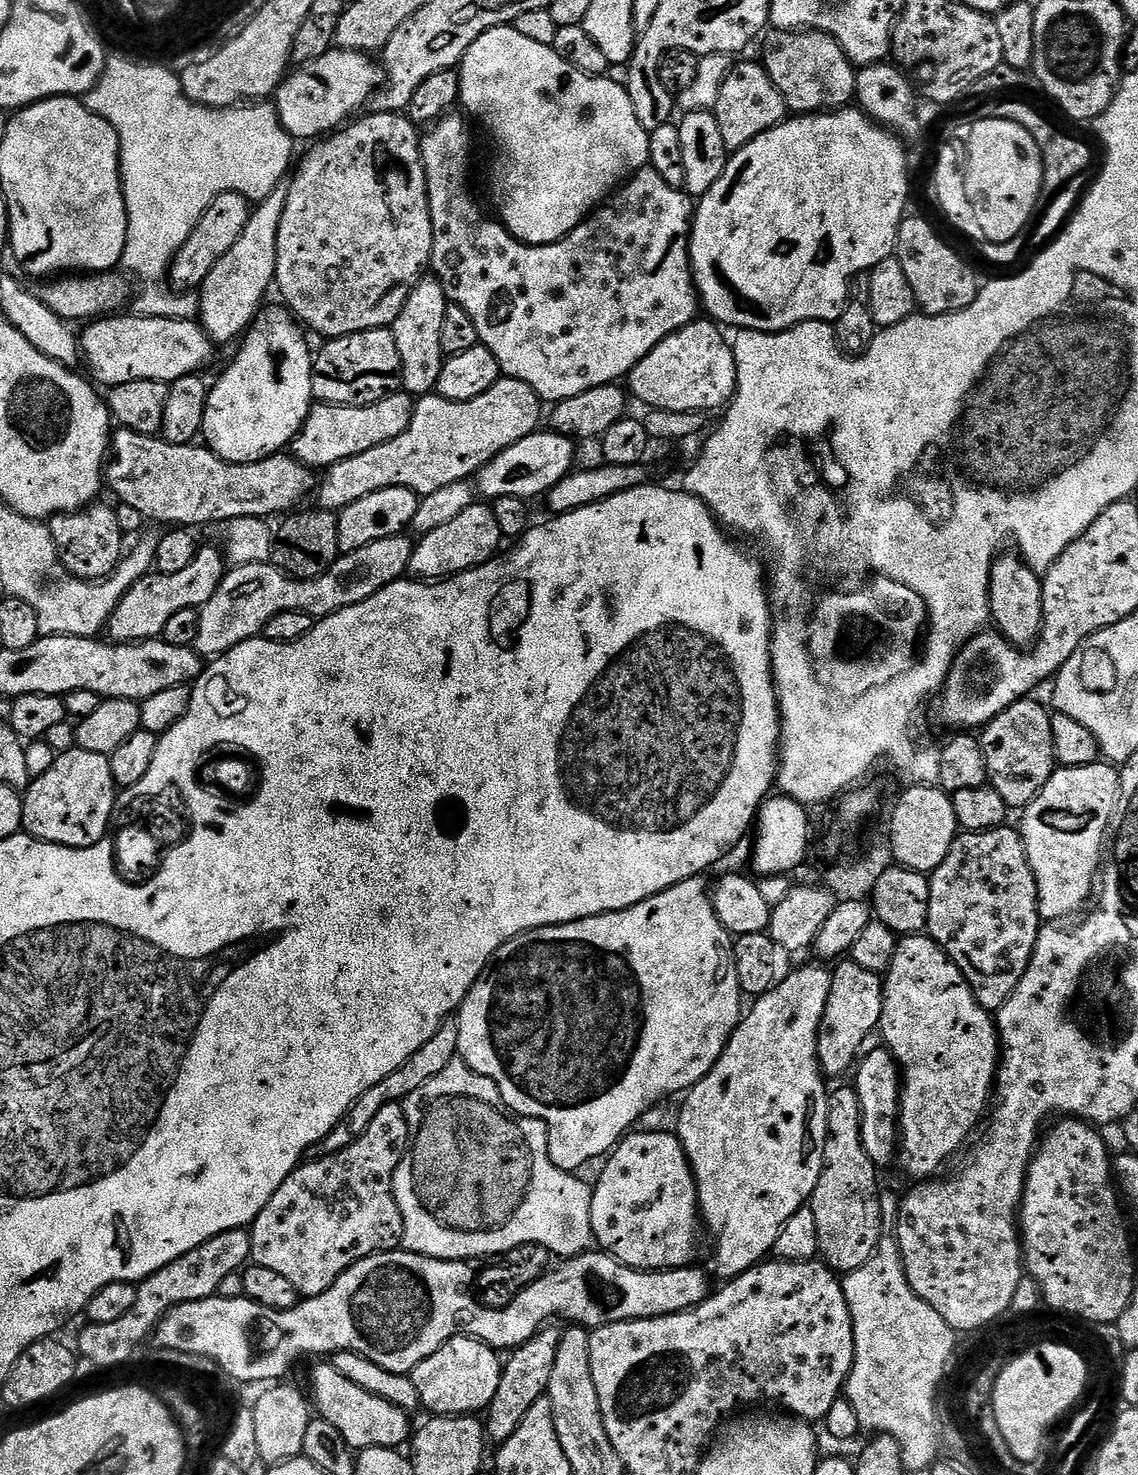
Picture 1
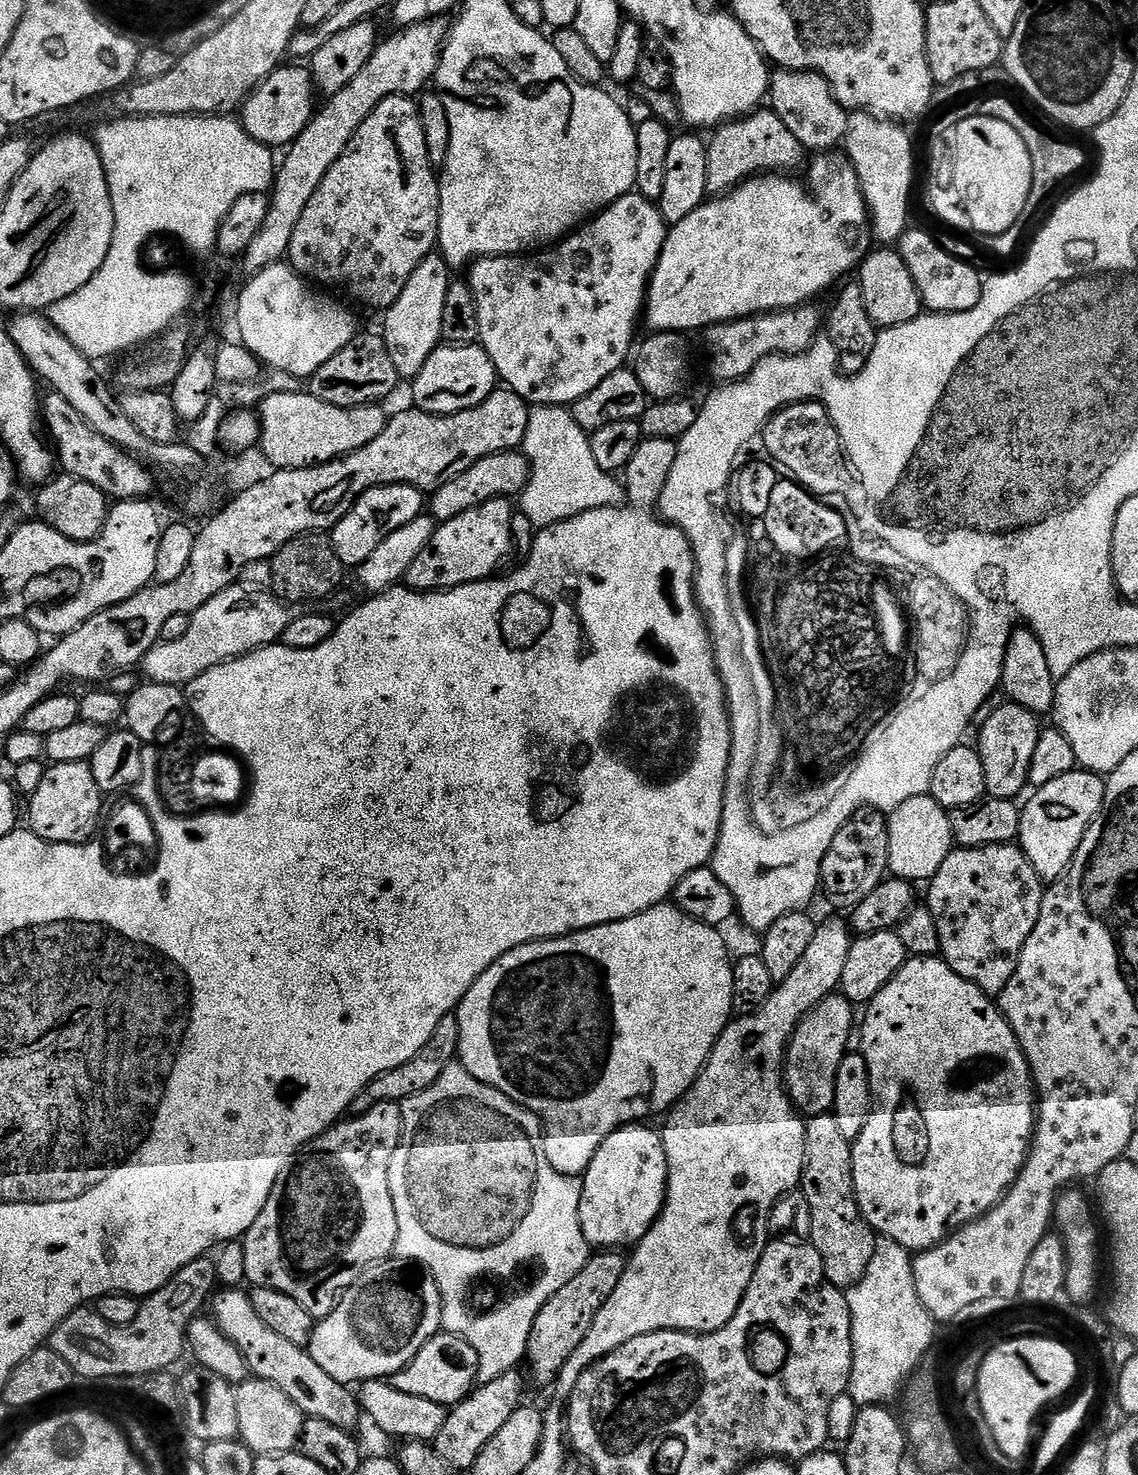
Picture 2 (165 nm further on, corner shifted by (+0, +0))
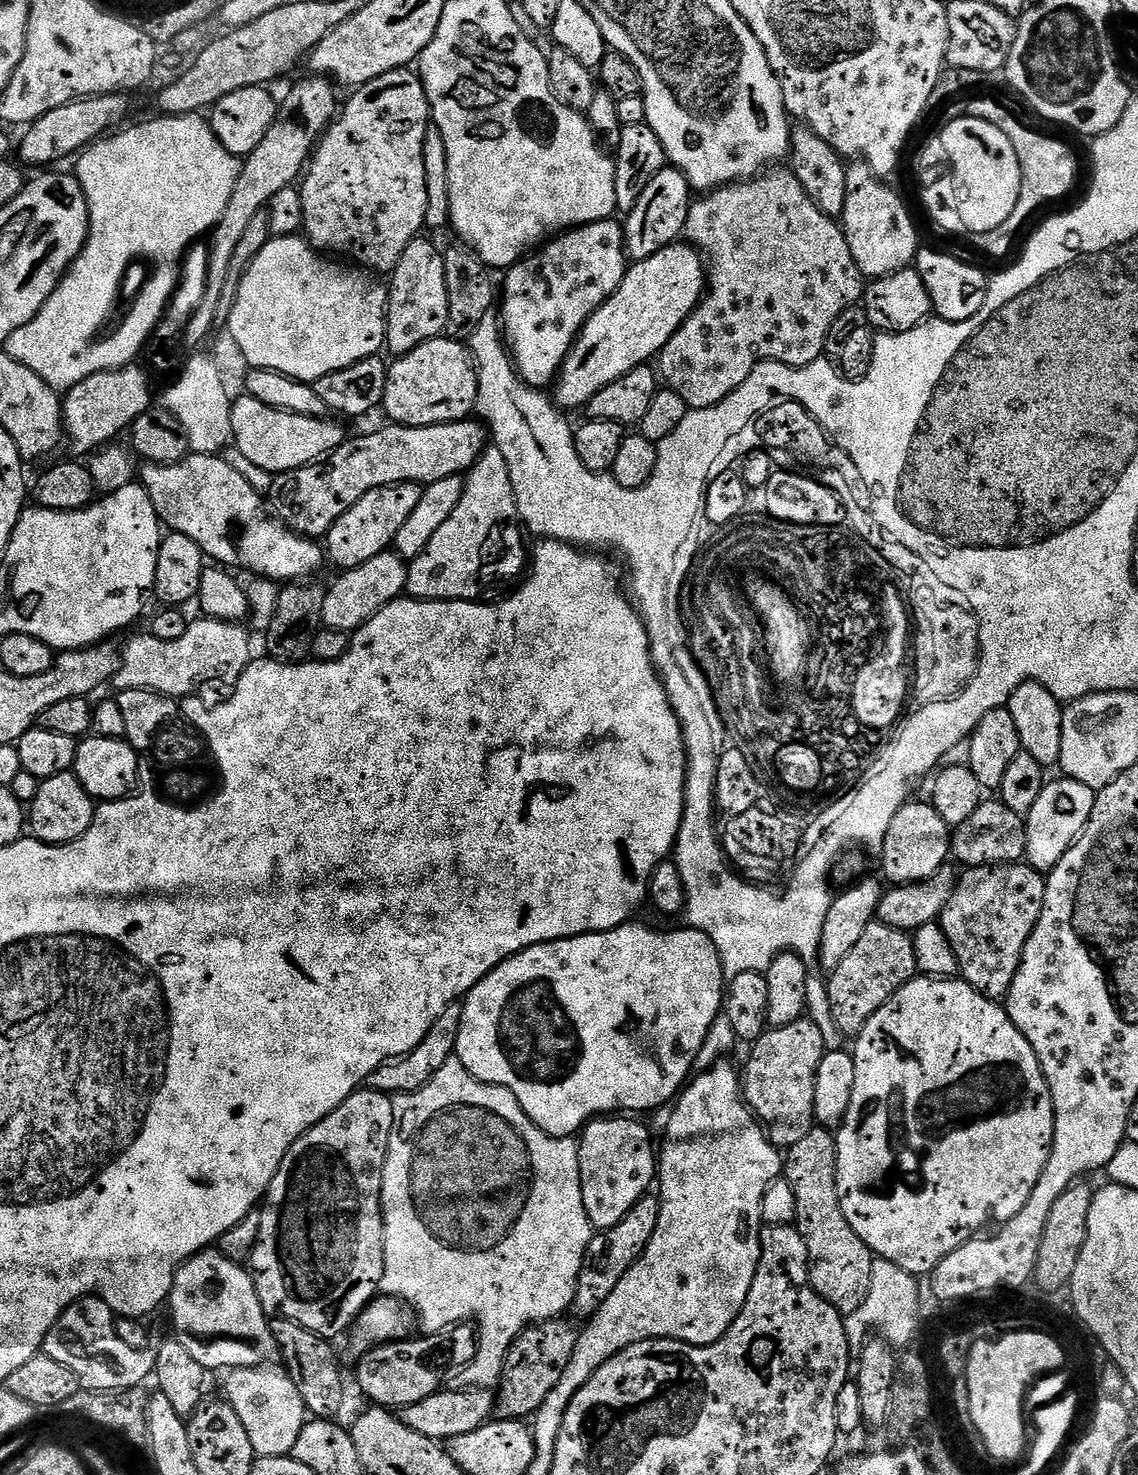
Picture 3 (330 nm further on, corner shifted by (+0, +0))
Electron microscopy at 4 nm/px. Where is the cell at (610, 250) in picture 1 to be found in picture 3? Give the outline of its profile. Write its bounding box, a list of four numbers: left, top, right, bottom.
[502,218,630,390]

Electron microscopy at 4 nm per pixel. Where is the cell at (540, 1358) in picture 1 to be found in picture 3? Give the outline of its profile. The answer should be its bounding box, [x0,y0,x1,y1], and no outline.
[571,1195,660,1318]

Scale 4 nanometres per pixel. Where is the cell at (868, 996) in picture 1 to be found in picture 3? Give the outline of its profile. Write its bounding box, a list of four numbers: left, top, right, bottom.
[742,1018,826,1150]

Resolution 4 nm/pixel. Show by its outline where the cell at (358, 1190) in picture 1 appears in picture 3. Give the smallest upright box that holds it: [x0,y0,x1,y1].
[250,1087,394,1341]

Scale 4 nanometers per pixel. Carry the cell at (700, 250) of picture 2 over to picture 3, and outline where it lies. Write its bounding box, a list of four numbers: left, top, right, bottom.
[554,242,706,409]

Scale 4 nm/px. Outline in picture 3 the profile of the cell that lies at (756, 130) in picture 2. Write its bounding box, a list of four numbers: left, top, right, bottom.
[658,166,866,410]

